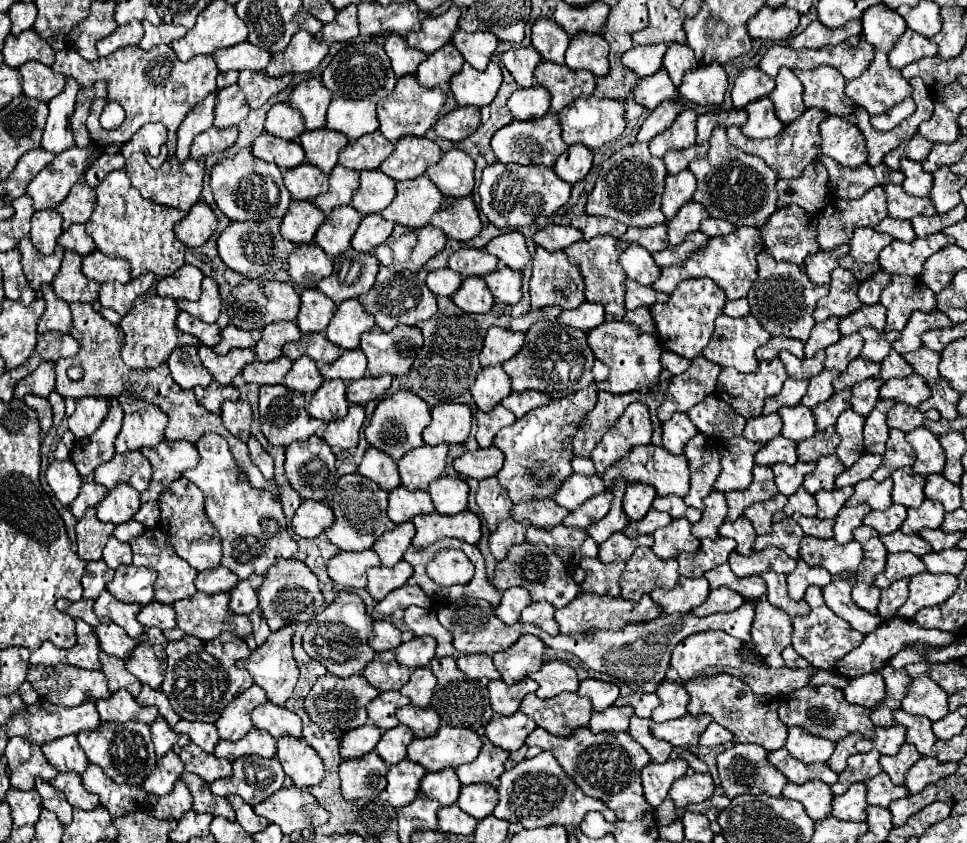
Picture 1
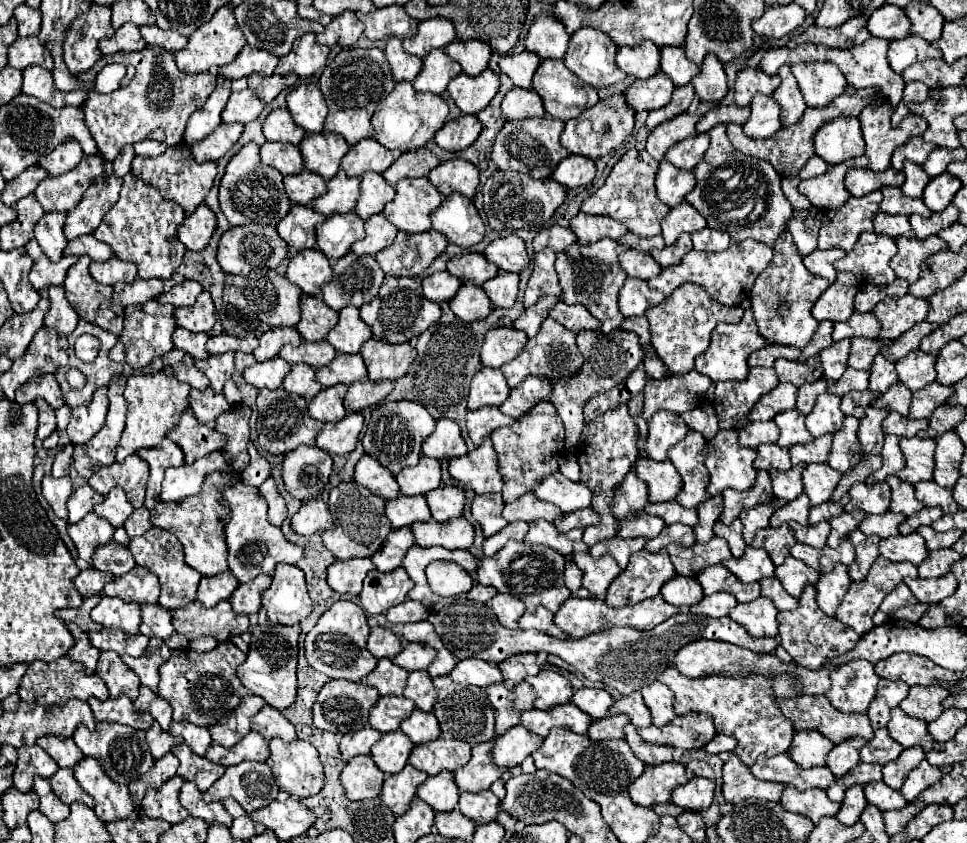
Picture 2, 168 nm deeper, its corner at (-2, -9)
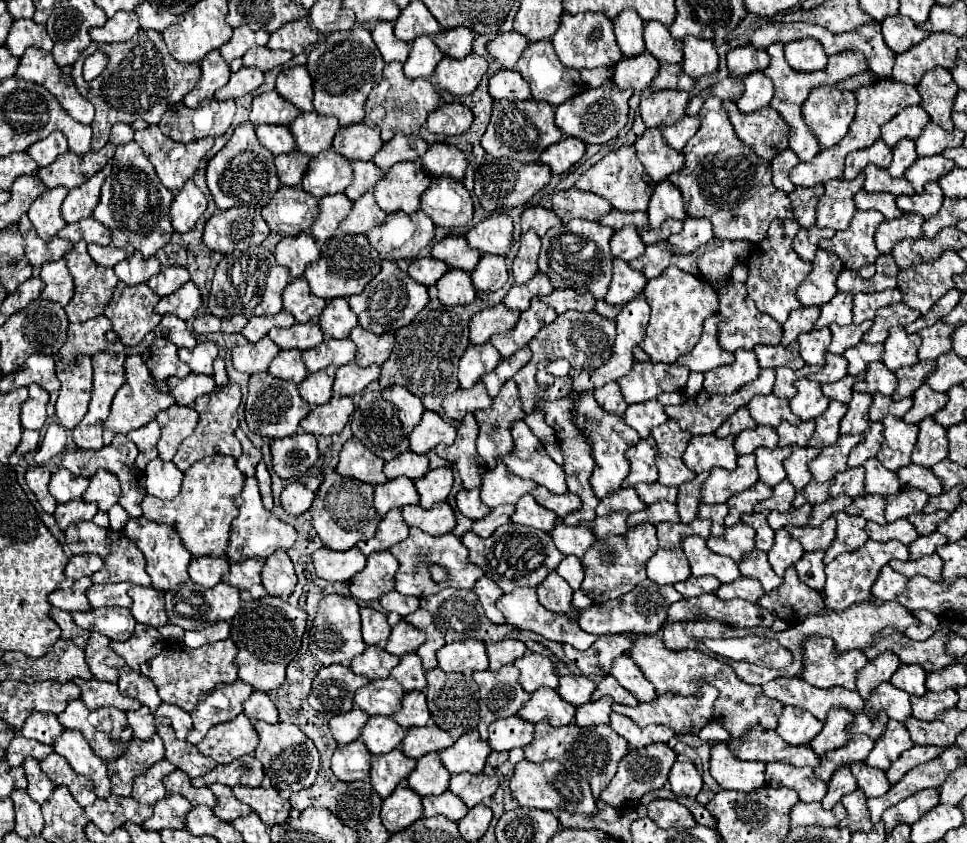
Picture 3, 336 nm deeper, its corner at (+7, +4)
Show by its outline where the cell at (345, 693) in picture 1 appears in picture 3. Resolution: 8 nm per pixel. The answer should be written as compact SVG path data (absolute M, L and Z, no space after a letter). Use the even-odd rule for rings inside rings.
M345 665L321 667L313 679L309 705L321 713L347 713L353 709L355 691L367 683L369 679L355 675Z

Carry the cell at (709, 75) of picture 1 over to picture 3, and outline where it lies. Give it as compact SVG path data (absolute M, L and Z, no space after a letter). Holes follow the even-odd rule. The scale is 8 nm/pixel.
M697 37L683 39L683 53L685 53L683 69L693 79L715 73L719 67L717 51L713 47L713 41L709 39L697 39Z

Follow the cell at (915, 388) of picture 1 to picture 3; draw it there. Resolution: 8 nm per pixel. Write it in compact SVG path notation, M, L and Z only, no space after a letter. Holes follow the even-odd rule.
M881 361L869 363L865 371L865 391L867 393L883 393L883 395L893 395L897 389L897 377L891 373Z

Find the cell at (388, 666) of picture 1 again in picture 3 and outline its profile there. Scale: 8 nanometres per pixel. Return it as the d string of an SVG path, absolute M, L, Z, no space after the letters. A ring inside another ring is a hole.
M369 645L361 655L357 655L357 659L353 659L351 669L369 679L385 679L397 663L399 657L393 657L379 645Z

